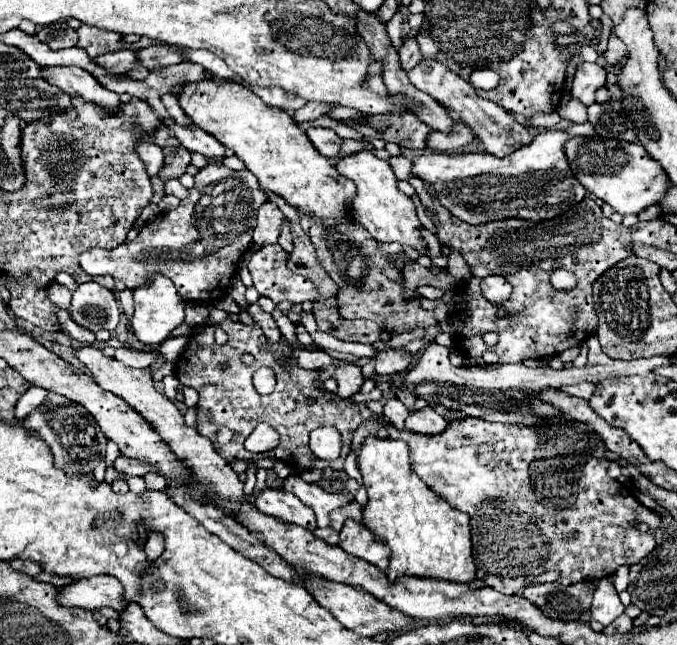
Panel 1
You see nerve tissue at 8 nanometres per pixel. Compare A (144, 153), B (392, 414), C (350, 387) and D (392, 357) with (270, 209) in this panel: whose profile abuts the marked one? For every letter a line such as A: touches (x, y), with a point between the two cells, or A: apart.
A: apart
B: apart
C: apart
D: apart

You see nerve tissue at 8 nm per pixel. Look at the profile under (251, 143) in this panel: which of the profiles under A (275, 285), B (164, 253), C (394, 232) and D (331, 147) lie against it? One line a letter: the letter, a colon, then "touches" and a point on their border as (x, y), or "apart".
A: apart
B: touches (256, 178)
C: touches (351, 181)
D: touches (314, 147)

